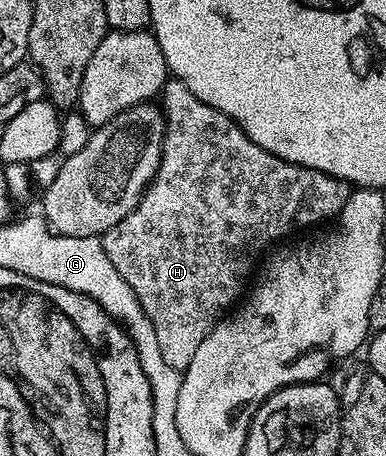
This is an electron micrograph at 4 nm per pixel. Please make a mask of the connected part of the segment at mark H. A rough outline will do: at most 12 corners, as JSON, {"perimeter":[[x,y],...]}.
{"perimeter":[[165,82],[157,174],[103,234],[184,371],[262,254],[351,186]]}

